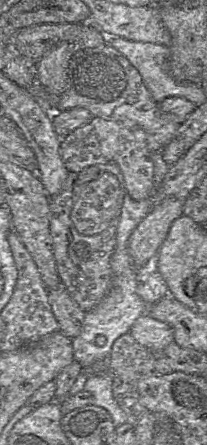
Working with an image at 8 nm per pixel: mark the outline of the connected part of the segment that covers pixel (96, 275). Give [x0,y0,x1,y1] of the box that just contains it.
[48,163,124,312]

